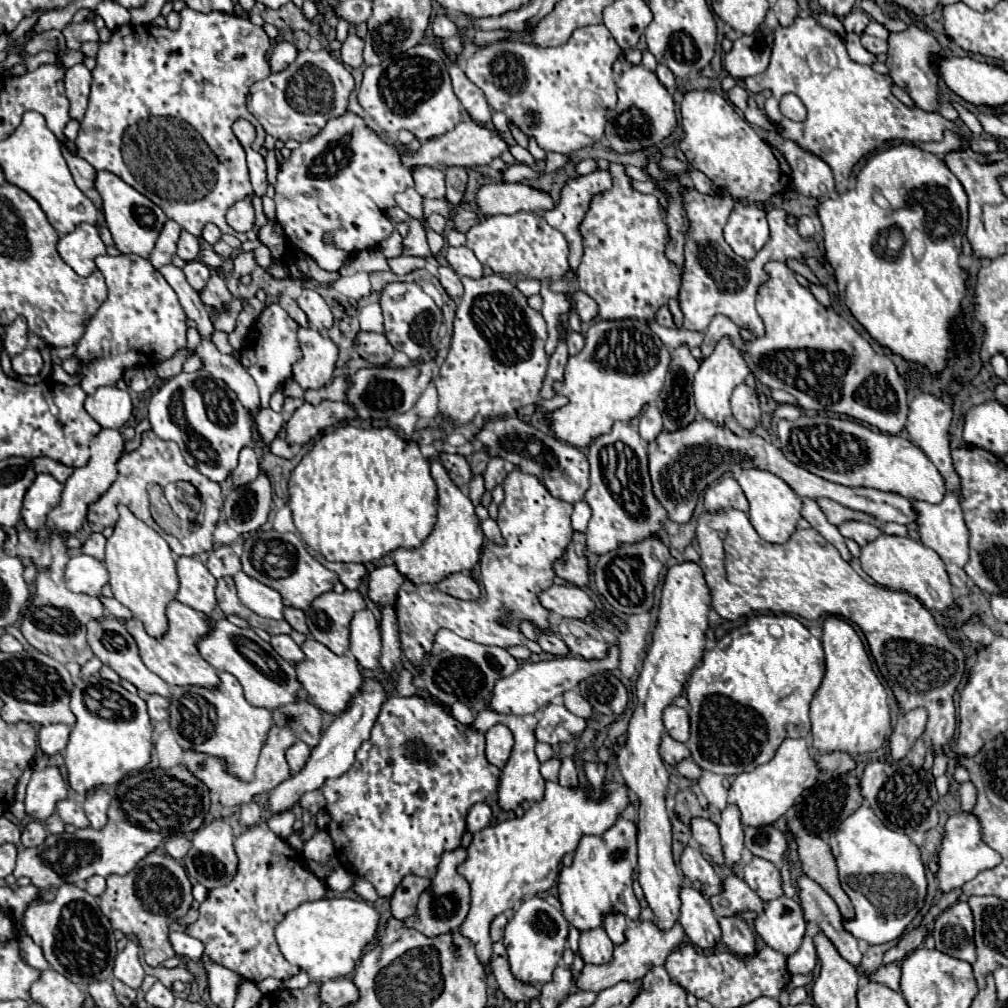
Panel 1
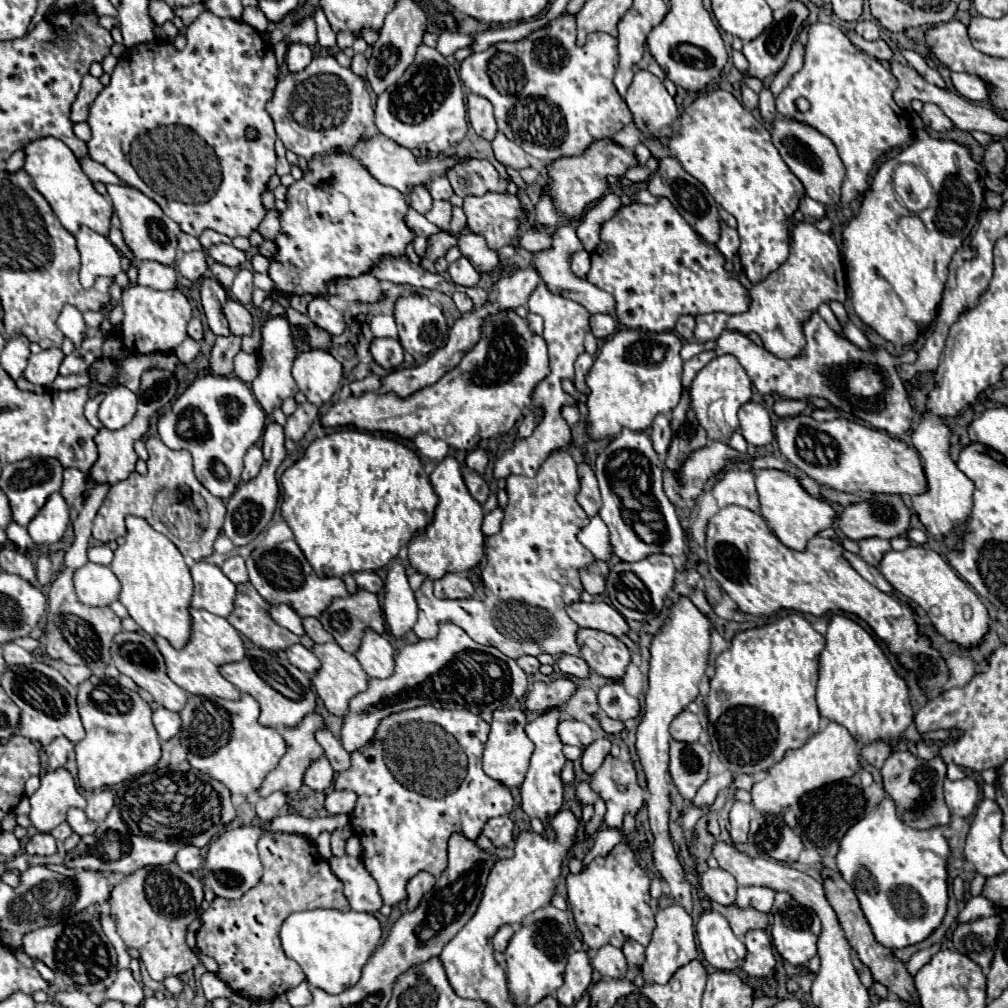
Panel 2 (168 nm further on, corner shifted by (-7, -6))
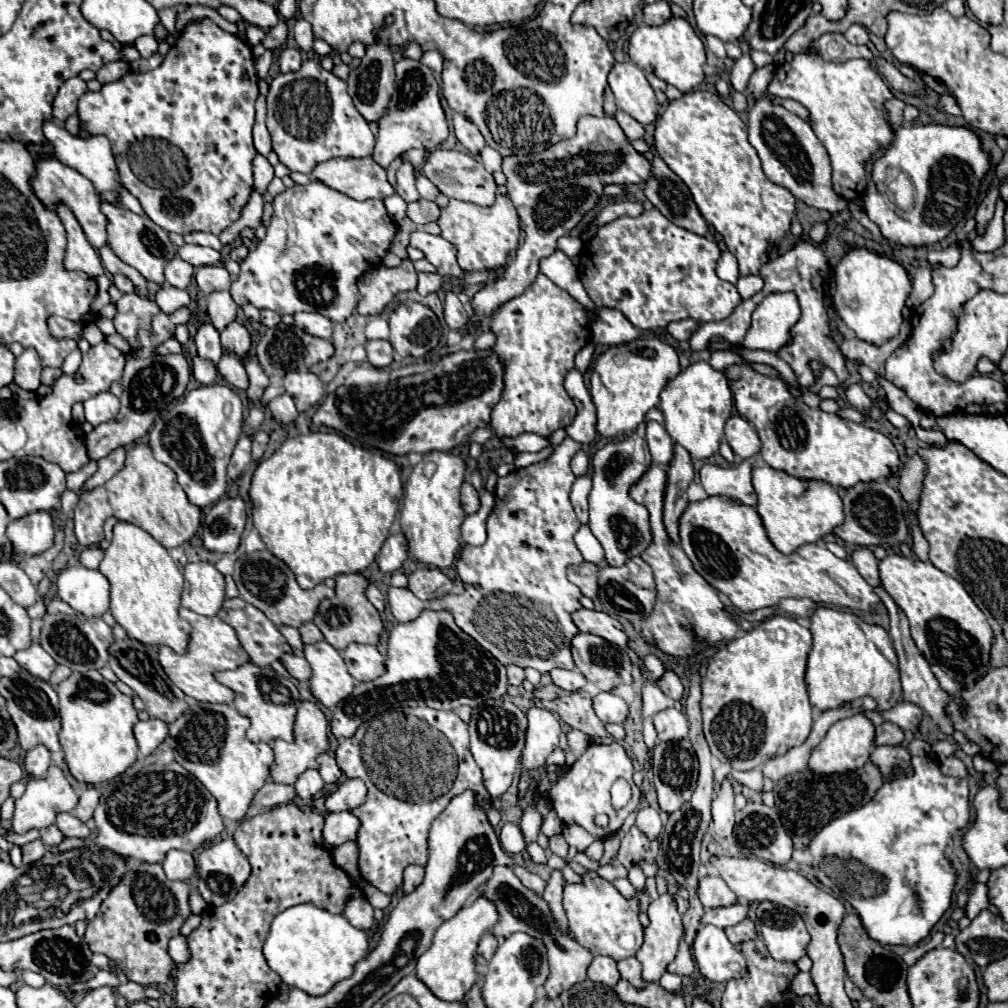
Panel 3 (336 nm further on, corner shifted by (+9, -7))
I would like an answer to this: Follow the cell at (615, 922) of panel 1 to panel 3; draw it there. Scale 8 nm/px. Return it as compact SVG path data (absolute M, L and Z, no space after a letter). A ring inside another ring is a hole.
M624 958L624 960L618 960L618 972L622 978L626 978L632 986L636 988L642 988L646 986L646 982L642 980L640 972L642 972L642 966L636 958Z

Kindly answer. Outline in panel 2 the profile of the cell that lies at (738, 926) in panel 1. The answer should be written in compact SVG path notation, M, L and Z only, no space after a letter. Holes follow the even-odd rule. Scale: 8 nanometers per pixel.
M748 931L744 937L744 945L748 949L746 961L742 969L748 973L748 977L754 979L770 979L776 973L776 959L772 951L770 937L766 931Z

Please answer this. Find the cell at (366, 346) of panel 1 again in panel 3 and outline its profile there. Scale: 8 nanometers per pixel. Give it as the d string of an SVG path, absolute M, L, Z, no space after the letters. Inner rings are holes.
M370 340L366 342L368 362L376 368L386 368L392 364L392 346L388 340Z

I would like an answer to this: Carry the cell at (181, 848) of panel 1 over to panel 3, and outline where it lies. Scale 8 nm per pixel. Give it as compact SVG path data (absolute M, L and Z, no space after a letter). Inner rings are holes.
M170 850L166 854L166 860L162 862L162 866L170 880L188 880L196 872L192 854L188 854L184 850Z

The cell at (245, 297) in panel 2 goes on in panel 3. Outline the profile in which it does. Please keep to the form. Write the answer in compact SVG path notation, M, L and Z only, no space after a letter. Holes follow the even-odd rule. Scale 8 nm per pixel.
M228 290L224 292L212 292L208 296L208 314L216 330L222 330L228 322L236 318L238 304L232 300L232 294Z

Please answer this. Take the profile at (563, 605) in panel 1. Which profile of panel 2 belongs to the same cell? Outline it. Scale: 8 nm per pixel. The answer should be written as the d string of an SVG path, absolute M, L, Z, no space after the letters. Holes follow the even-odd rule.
M594 601L594 603L572 603L566 607L566 613L580 625L580 627L590 627L590 629L598 629L616 637L624 637L628 635L630 627L628 621L610 605L602 603L602 601Z

